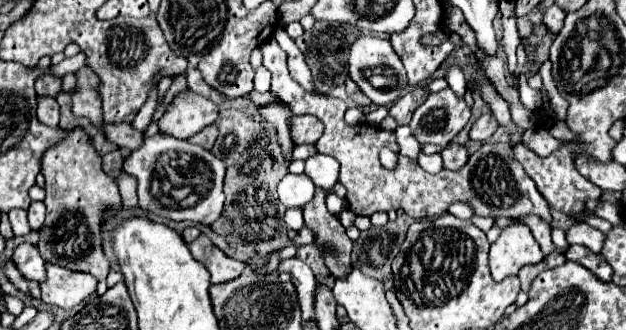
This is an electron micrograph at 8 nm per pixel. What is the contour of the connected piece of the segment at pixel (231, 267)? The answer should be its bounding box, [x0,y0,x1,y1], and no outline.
[188,233,244,283]

